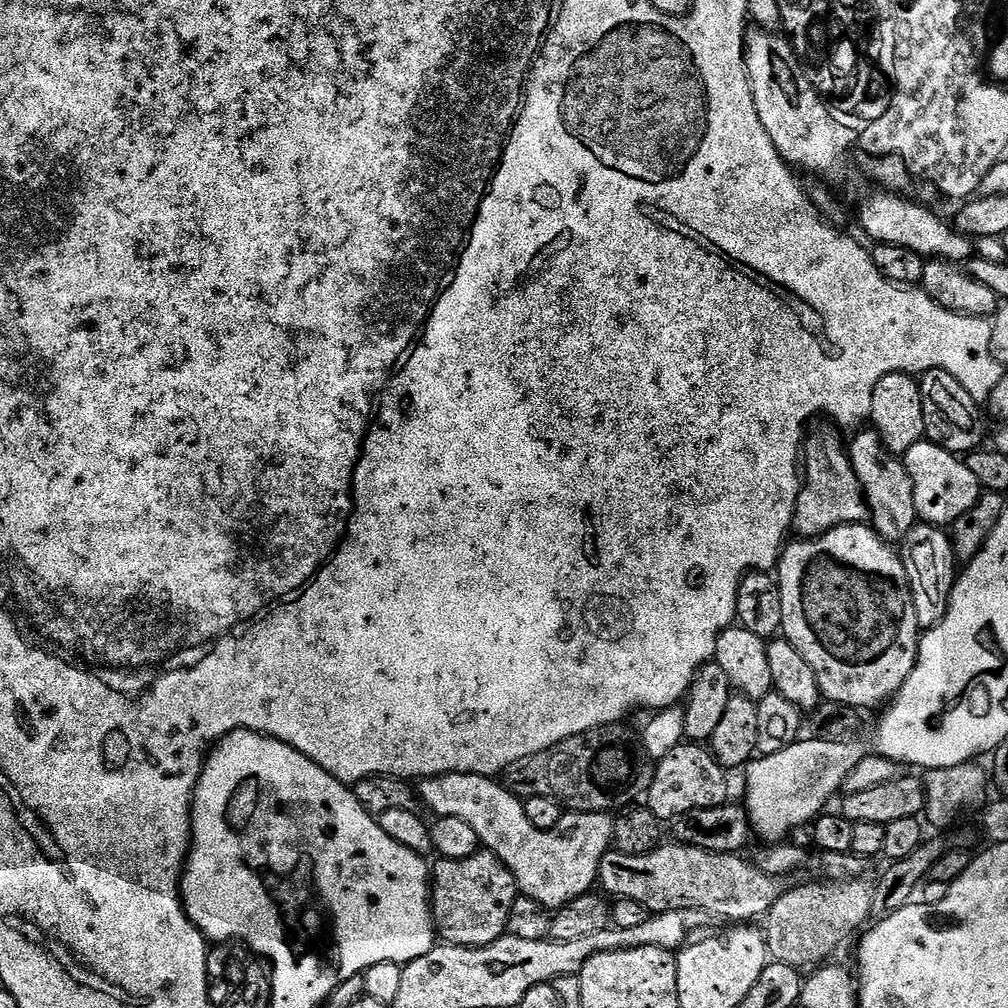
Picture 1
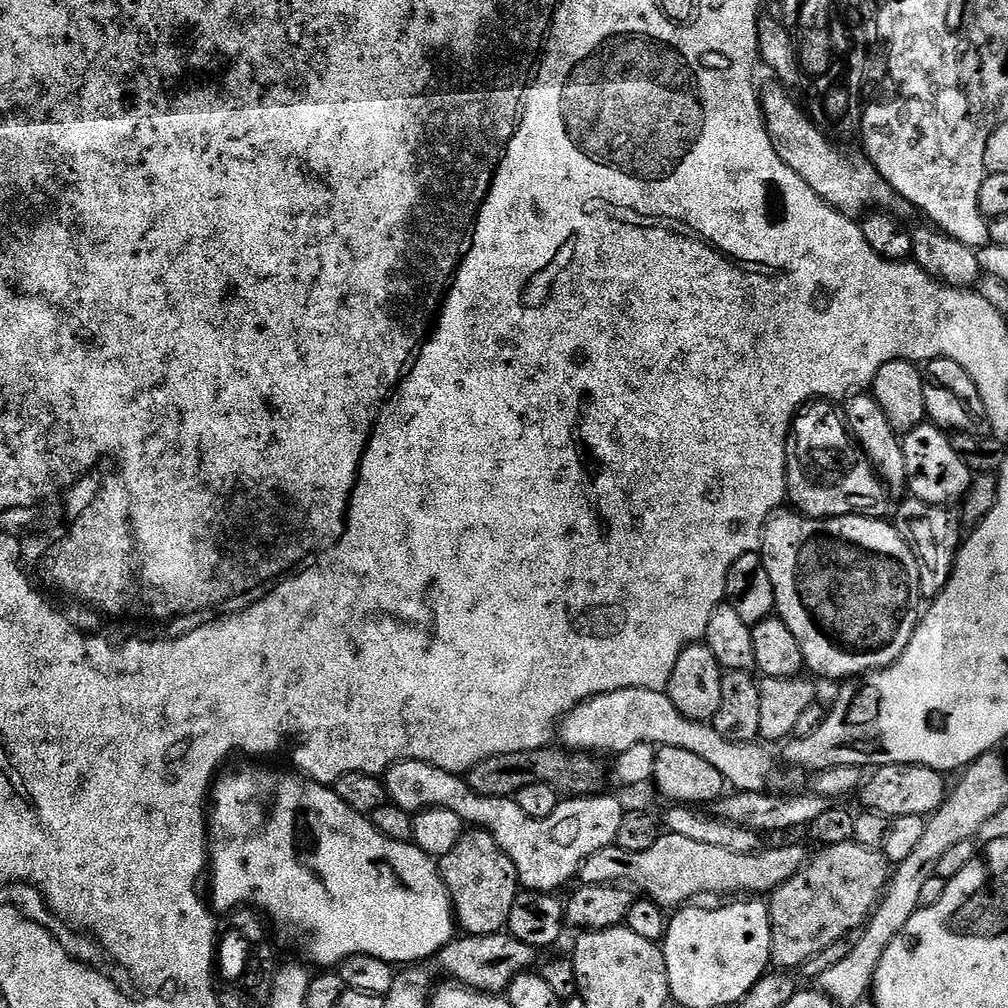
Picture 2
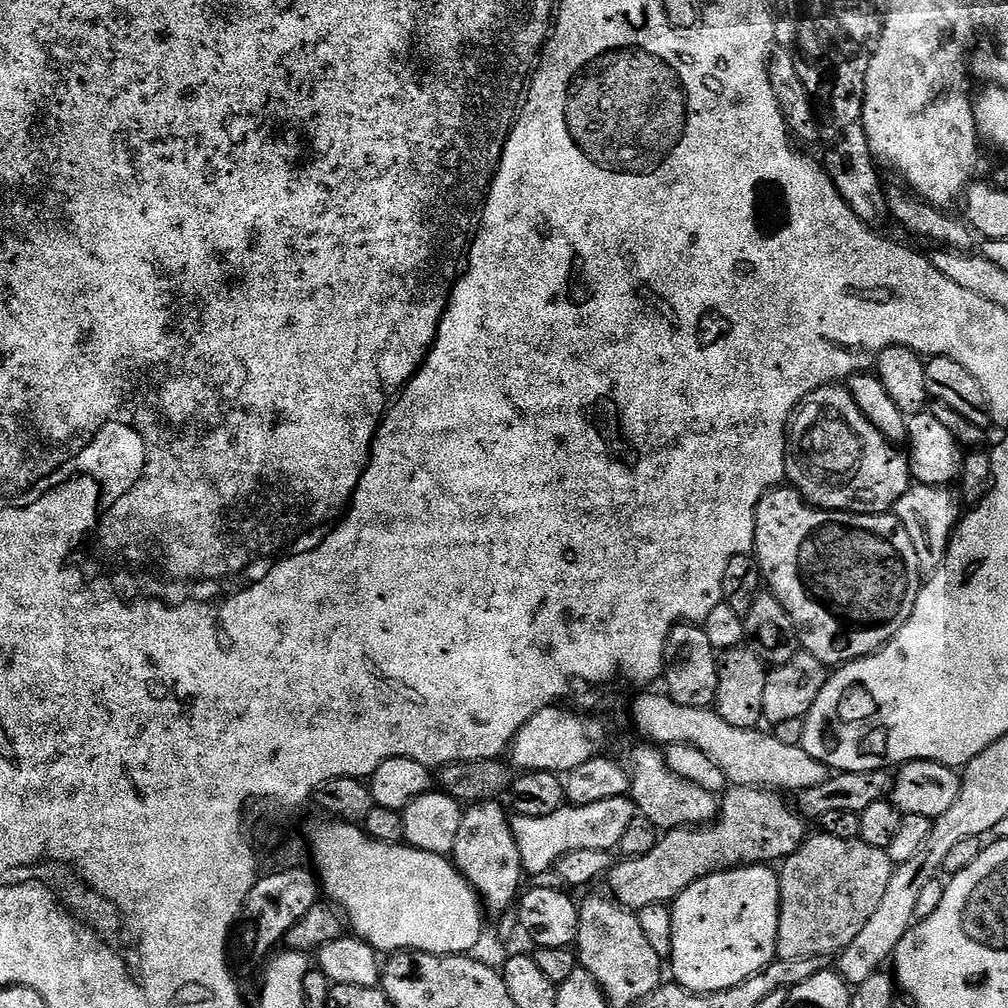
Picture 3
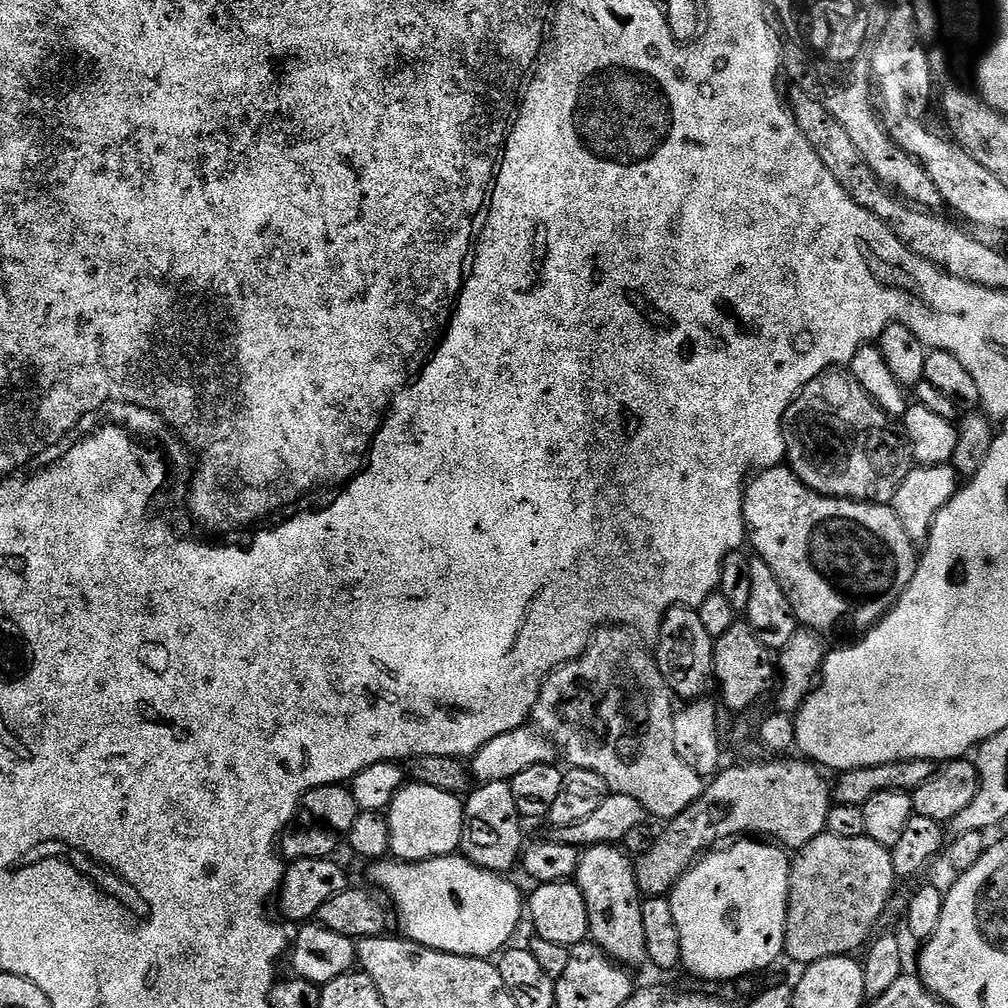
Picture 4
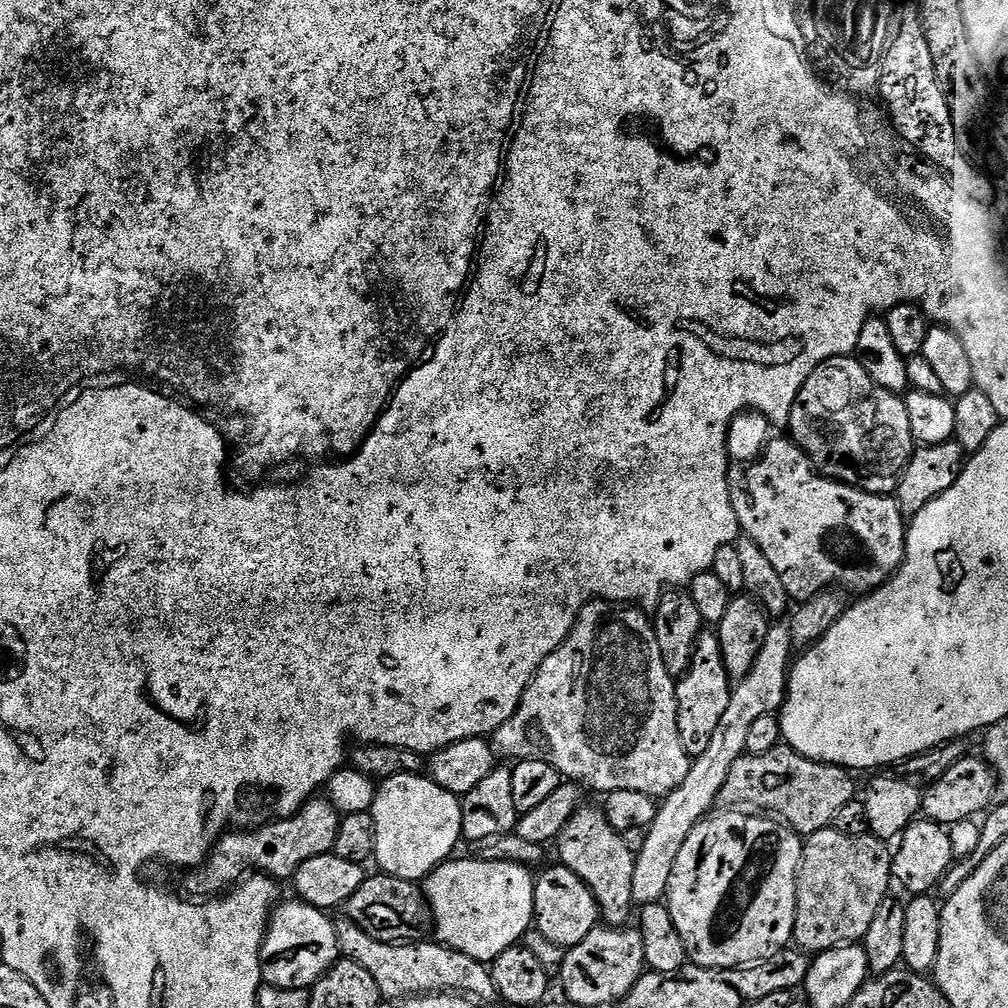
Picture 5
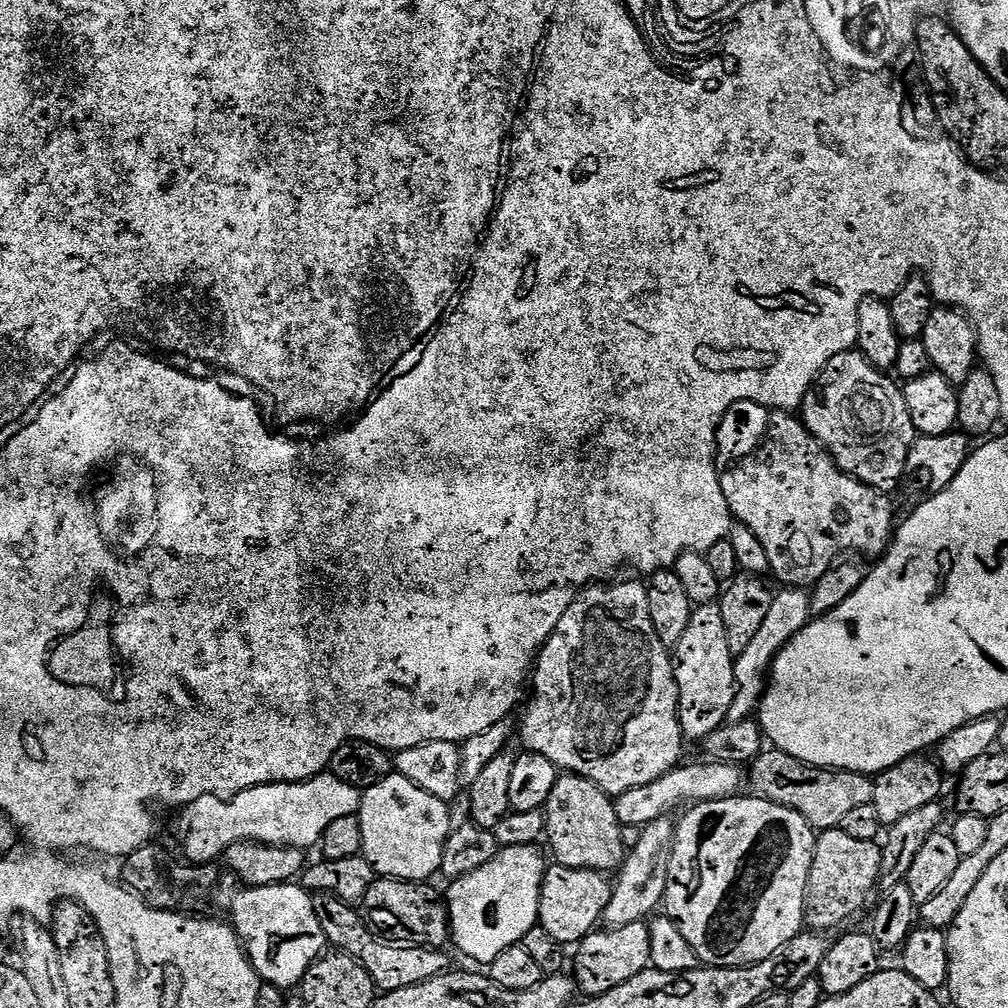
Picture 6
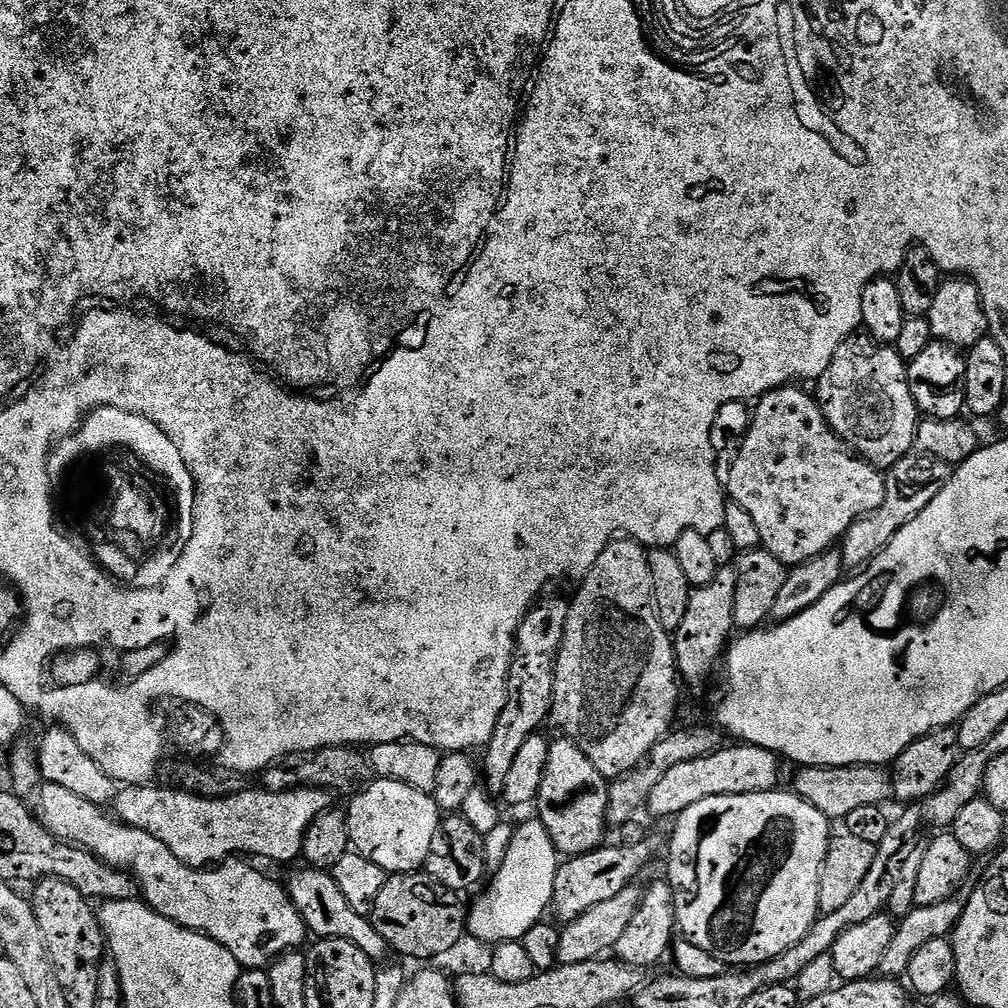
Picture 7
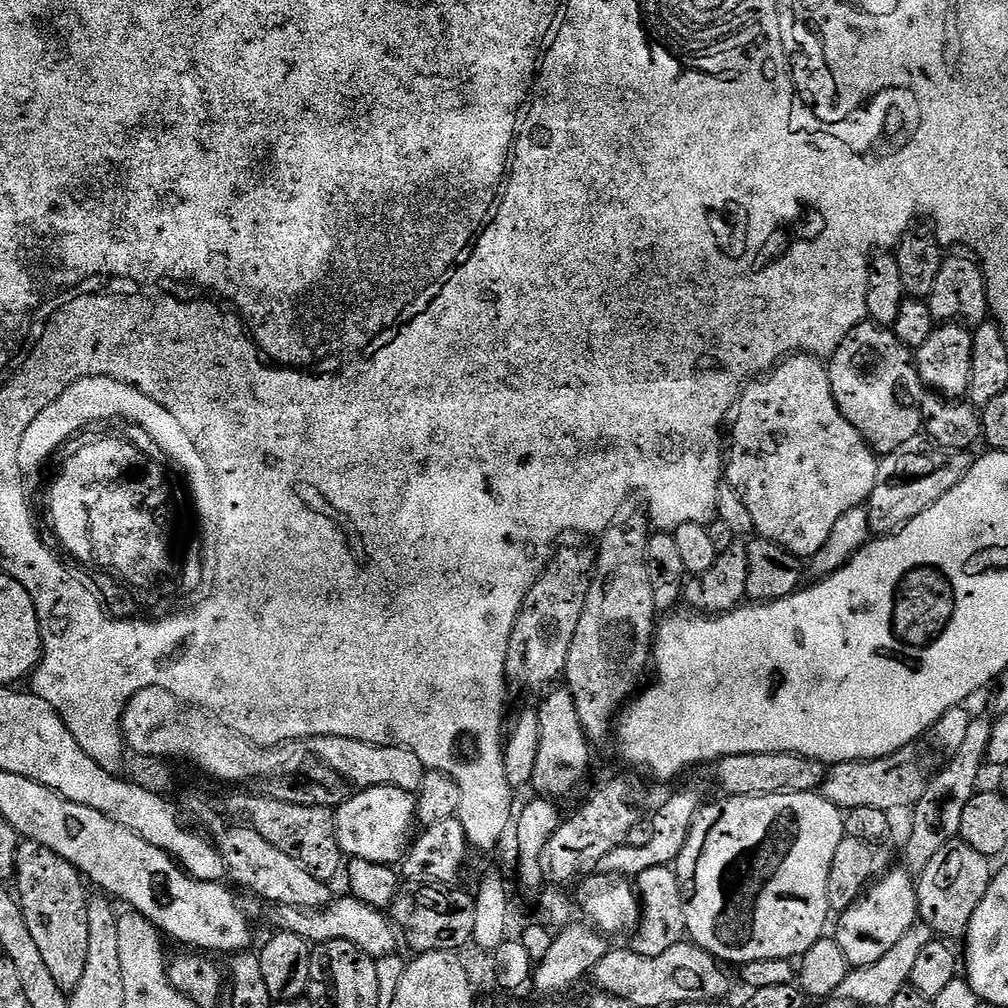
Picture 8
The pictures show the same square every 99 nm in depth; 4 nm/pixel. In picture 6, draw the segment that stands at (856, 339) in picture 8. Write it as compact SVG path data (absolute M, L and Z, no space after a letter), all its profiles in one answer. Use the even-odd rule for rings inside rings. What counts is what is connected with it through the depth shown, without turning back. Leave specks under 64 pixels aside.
M859 350L843 352L826 362L798 412L812 437L846 475L881 490L905 479L910 446L918 435L910 422L906 398L901 385L869 364Z

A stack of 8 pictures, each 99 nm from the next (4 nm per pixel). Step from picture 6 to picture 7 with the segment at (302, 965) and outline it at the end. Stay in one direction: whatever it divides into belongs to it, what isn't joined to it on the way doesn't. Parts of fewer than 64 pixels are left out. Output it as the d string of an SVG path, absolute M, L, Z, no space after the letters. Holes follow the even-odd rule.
M45 783L39 789L36 798L34 815L44 831L69 844L76 844L79 848L94 852L97 858L105 860L110 866L131 872L140 884L143 903L152 911L170 918L170 922L178 926L203 932L214 942L226 946L226 950L230 950L230 954L234 954L234 958L240 963L241 969L267 969L280 956L299 949L304 936L309 935L304 919L298 914L294 902L288 896L287 887L283 883L275 884L270 877L255 872L247 864L247 859L229 858L215 866L192 868L174 858L174 854L170 854L170 850L166 850L165 844L154 834L146 834L142 830L131 828L111 815L104 816L105 809L101 805L86 802L86 798L78 798L78 794L73 794L62 786Z

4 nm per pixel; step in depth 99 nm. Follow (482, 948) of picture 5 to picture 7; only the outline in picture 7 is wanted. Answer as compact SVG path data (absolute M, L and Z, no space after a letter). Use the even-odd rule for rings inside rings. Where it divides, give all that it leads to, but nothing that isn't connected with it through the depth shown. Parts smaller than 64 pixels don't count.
M539 818L531 819L515 829L505 861L491 877L492 889L477 898L468 914L467 931L489 946L503 940L521 941L531 927L545 919L544 911L547 913L552 903L558 867L557 850L546 826L542 826Z

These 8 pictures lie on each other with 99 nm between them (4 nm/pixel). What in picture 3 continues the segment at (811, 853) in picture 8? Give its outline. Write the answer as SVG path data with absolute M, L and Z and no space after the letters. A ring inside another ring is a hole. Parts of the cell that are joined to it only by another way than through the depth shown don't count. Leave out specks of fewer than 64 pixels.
M763 864L708 873L671 905L674 946L671 979L688 992L710 994L746 982L777 959L780 877Z

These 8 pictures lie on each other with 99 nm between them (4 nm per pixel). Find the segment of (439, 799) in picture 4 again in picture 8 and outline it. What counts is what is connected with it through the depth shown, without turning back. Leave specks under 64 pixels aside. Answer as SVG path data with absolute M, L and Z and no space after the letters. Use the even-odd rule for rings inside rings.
M378 786L357 791L334 812L336 837L345 857L366 862L378 862L396 866L404 859L410 841L412 827L417 827L416 796L394 786Z

